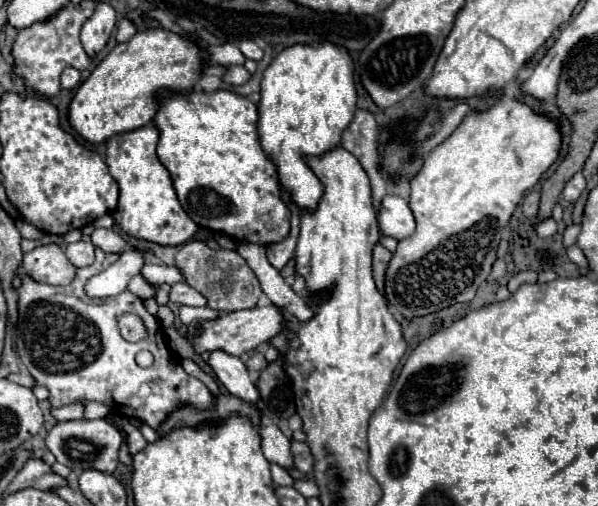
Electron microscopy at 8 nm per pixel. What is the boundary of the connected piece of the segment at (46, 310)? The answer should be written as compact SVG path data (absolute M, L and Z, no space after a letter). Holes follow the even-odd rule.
M95 249L95 261L89 267L77 269L71 285L55 287L47 283L33 281L29 275L21 275L19 287L19 323L17 323L17 355L33 375L33 379L49 389L49 403L53 407L63 407L73 401L99 401L109 407L113 415L137 417L143 423L159 429L169 413L183 405L193 405L197 409L215 409L215 397L211 391L195 377L187 375L179 361L169 353L163 329L153 315L147 313L143 301L129 291L117 297L91 299L85 295L85 281L111 263L117 255ZM125 313L135 313L143 319L147 337L129 343L121 337L117 319ZM147 349L153 353L155 361L149 369L135 363L135 355Z

